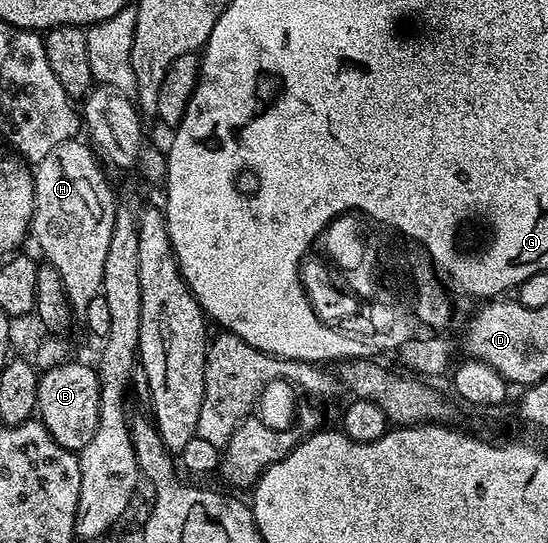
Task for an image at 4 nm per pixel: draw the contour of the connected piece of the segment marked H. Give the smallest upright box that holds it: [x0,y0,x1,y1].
[32,140,116,314]

